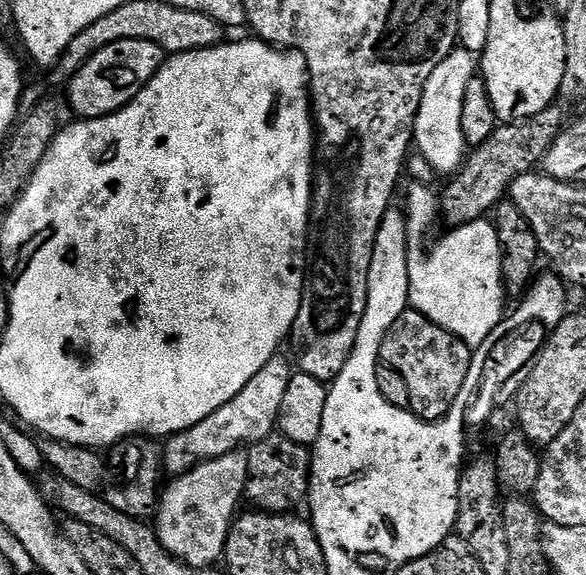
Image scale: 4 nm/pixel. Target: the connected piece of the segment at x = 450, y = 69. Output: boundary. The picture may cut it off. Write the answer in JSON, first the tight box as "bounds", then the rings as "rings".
{"bounds":[413,49,476,176],"rings":[[[456,49],[449,53],[449,57],[445,57],[445,61],[441,61],[441,65],[437,65],[437,69],[433,69],[433,77],[429,77],[429,81],[425,85],[425,93],[421,97],[421,105],[419,106],[417,121],[415,122],[413,143],[417,148],[418,154],[423,155],[425,161],[440,176],[454,176],[462,168],[465,156],[468,154],[469,148],[465,137],[461,133],[461,101],[465,101],[465,89],[469,85],[469,81],[476,78],[476,75],[476,56],[470,51]]]}

